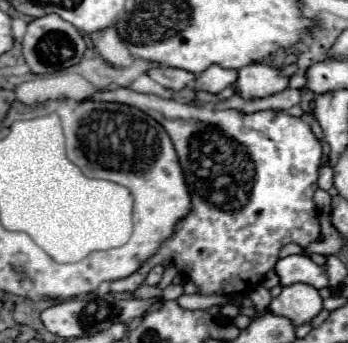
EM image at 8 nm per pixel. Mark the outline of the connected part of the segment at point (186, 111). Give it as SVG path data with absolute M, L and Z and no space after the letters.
M129 87L97 91L87 99L131 105L145 111L155 121L159 121L175 145L193 203L191 213L179 221L173 237L161 245L161 251L155 257L143 263L143 267L133 275L111 283L113 293L133 293L145 281L147 273L155 265L163 263L173 263L175 267L179 267L179 271L185 273L187 279L197 283L201 293L205 295L249 293L253 287L261 283L265 273L273 269L283 245L287 243L309 245L319 237L321 227L319 227L317 207L313 203L313 193L317 189L321 143L313 135L311 125L301 117L293 117L283 111L259 111L259 113L241 113L235 109L219 111L209 105L191 105L191 103L181 103L177 99L137 93Z

